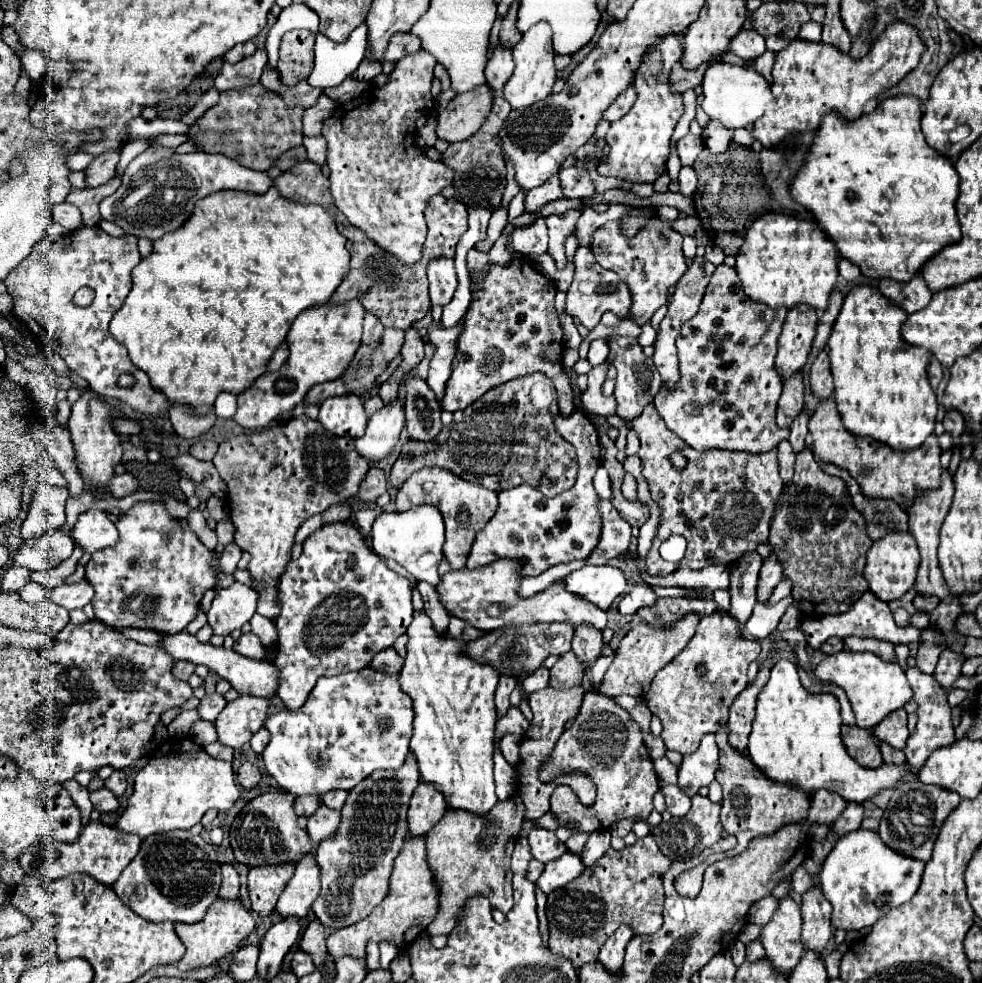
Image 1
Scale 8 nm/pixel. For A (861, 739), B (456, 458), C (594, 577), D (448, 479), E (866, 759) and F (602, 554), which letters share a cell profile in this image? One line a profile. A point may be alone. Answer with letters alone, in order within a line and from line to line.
A E
B
C
D
F

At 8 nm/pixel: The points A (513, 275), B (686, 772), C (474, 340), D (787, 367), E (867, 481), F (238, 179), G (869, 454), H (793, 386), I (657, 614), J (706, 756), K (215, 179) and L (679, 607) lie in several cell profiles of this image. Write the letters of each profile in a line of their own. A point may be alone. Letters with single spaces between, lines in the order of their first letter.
A C
B J
D
E G
F K
H
I L

